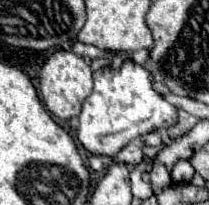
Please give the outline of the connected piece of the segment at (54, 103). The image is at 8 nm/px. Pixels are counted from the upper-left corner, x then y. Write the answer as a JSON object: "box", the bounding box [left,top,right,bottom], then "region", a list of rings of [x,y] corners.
{"box":[39,50,93,120],"region":[[[59,50],[41,68],[39,88],[41,88],[41,96],[43,96],[43,102],[49,108],[49,112],[61,120],[71,120],[71,118],[79,116],[85,98],[93,90],[91,68],[89,68],[89,64],[85,64],[85,60],[81,56],[75,56],[73,52],[67,52],[67,50]]]}

